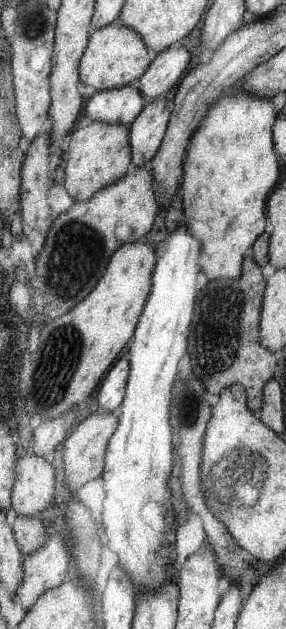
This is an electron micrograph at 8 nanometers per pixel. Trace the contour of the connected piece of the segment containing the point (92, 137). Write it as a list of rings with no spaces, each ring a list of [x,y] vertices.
[[[83,117],[80,127],[67,136],[65,151],[65,188],[77,202],[87,202],[99,190],[115,184],[132,169],[130,128],[121,124],[105,124]]]

